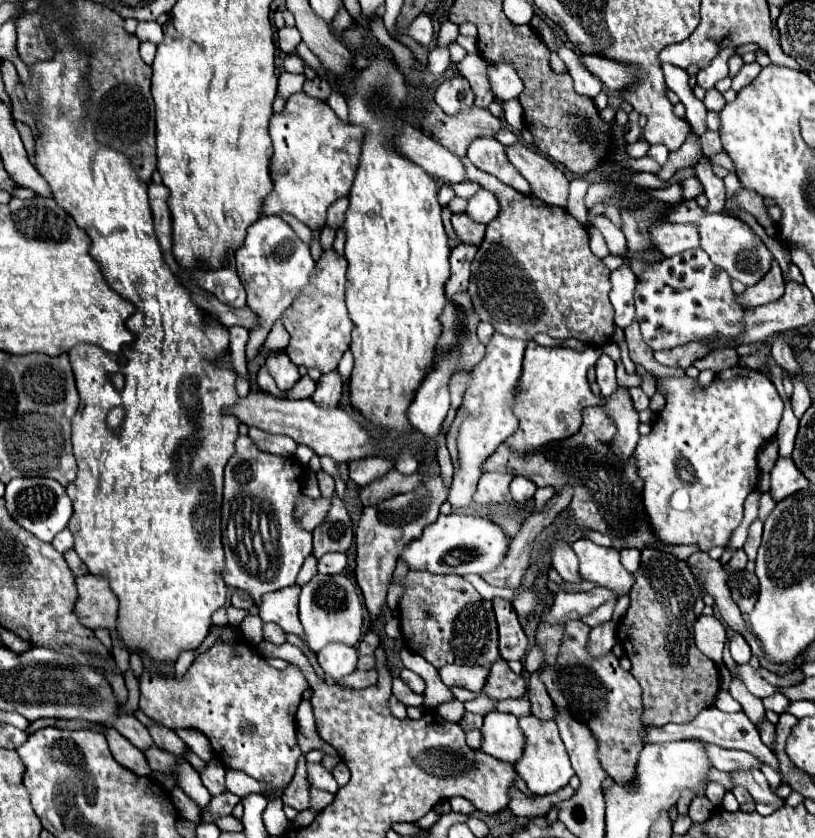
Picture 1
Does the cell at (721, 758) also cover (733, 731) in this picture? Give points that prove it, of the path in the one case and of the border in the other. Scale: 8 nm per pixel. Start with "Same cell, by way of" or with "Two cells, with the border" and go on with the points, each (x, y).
Two cells, with the border (705, 744), (709, 743), (720, 747), (725, 747), (726, 749), (742, 750), (751, 753), (754, 757), (757, 757), (760, 762)

